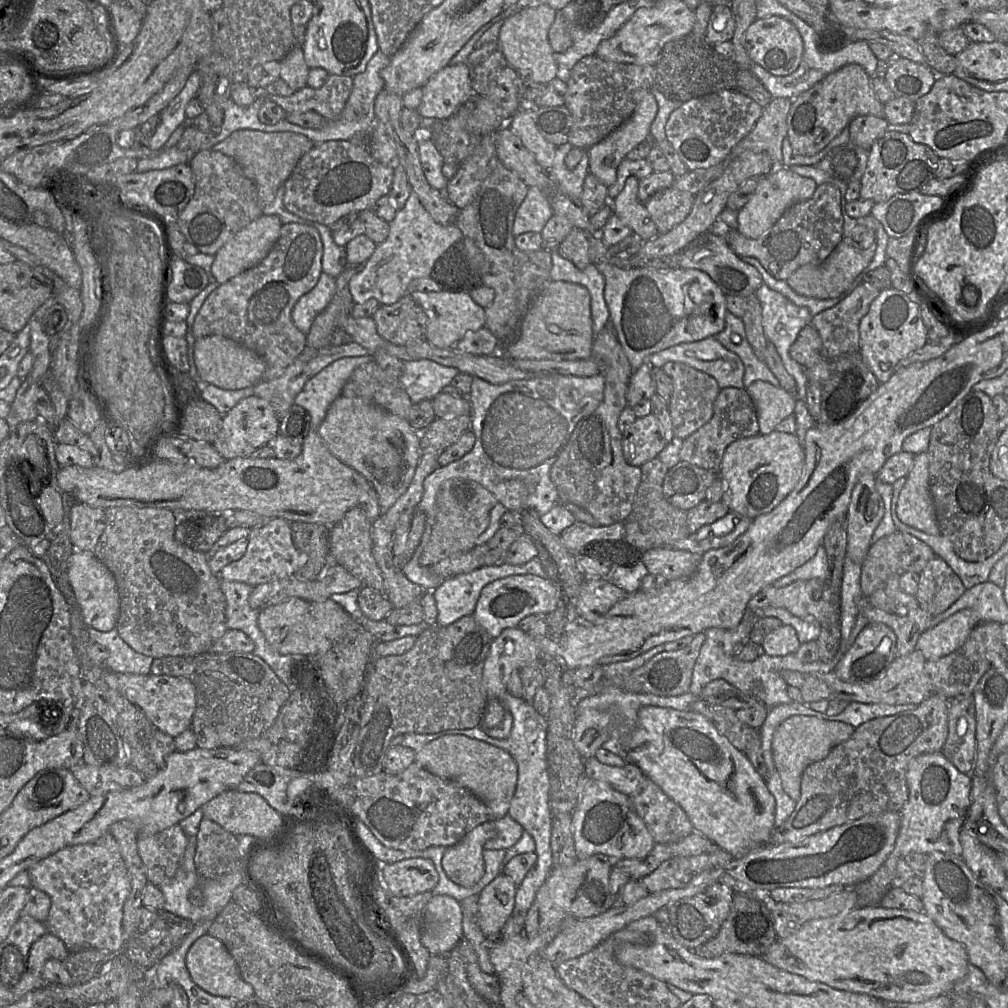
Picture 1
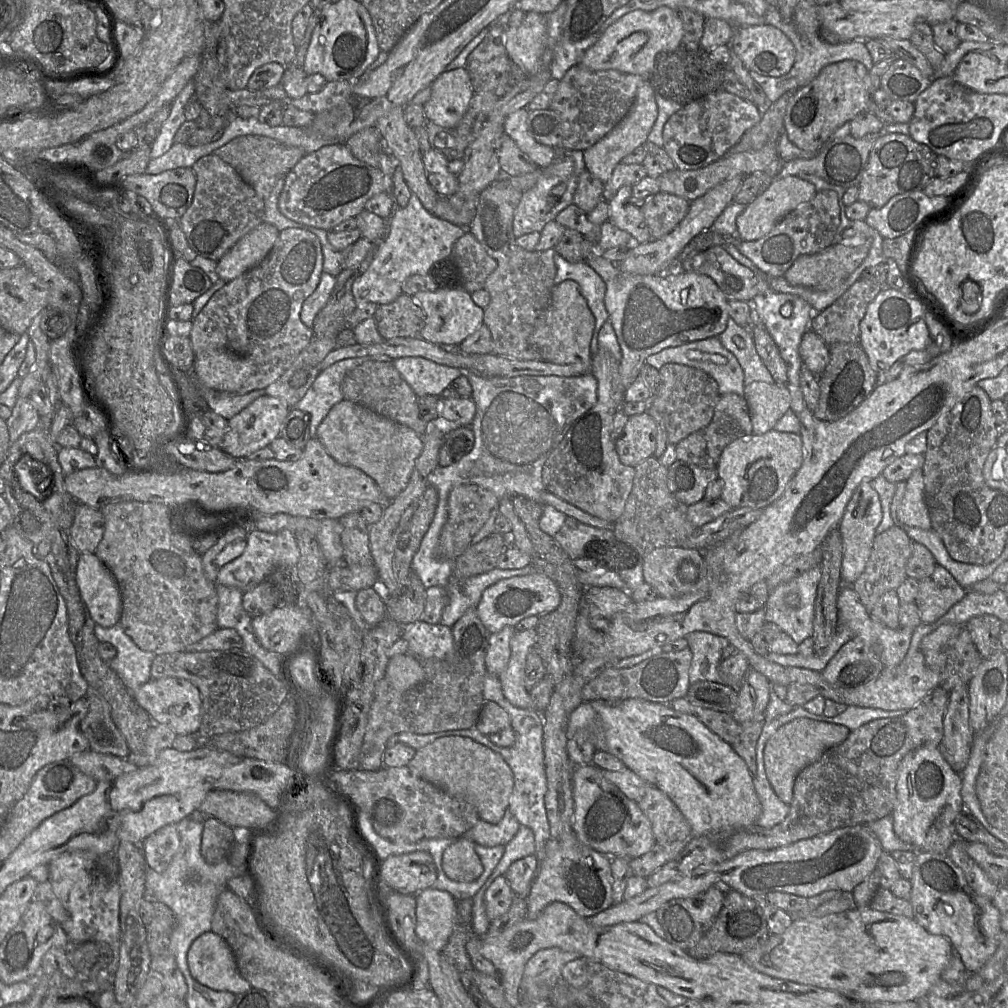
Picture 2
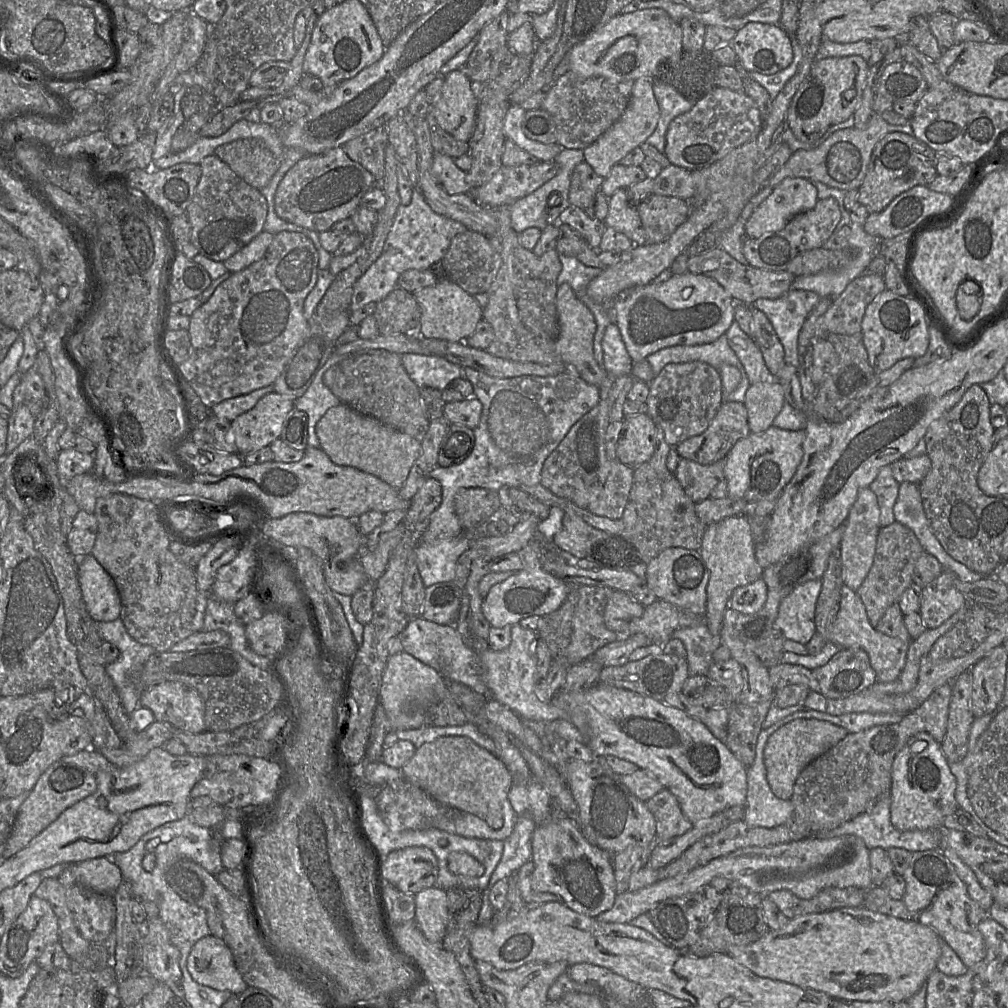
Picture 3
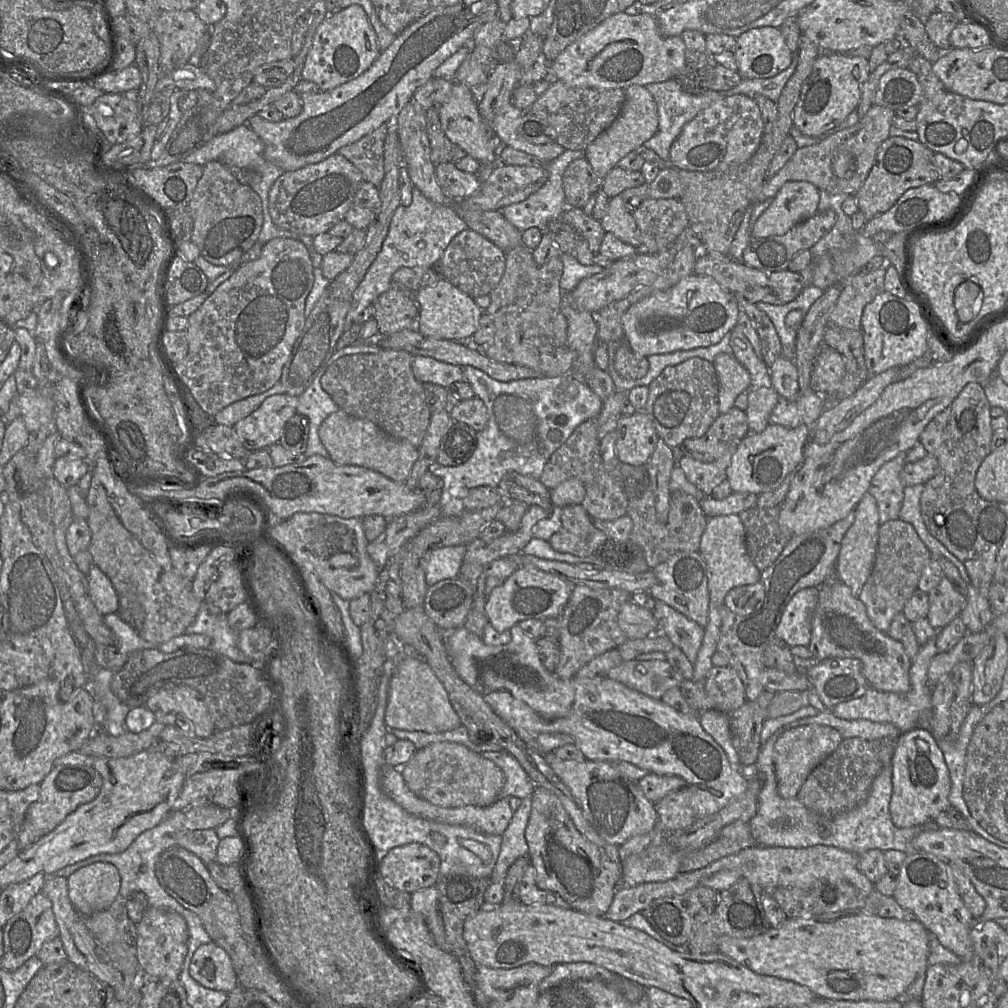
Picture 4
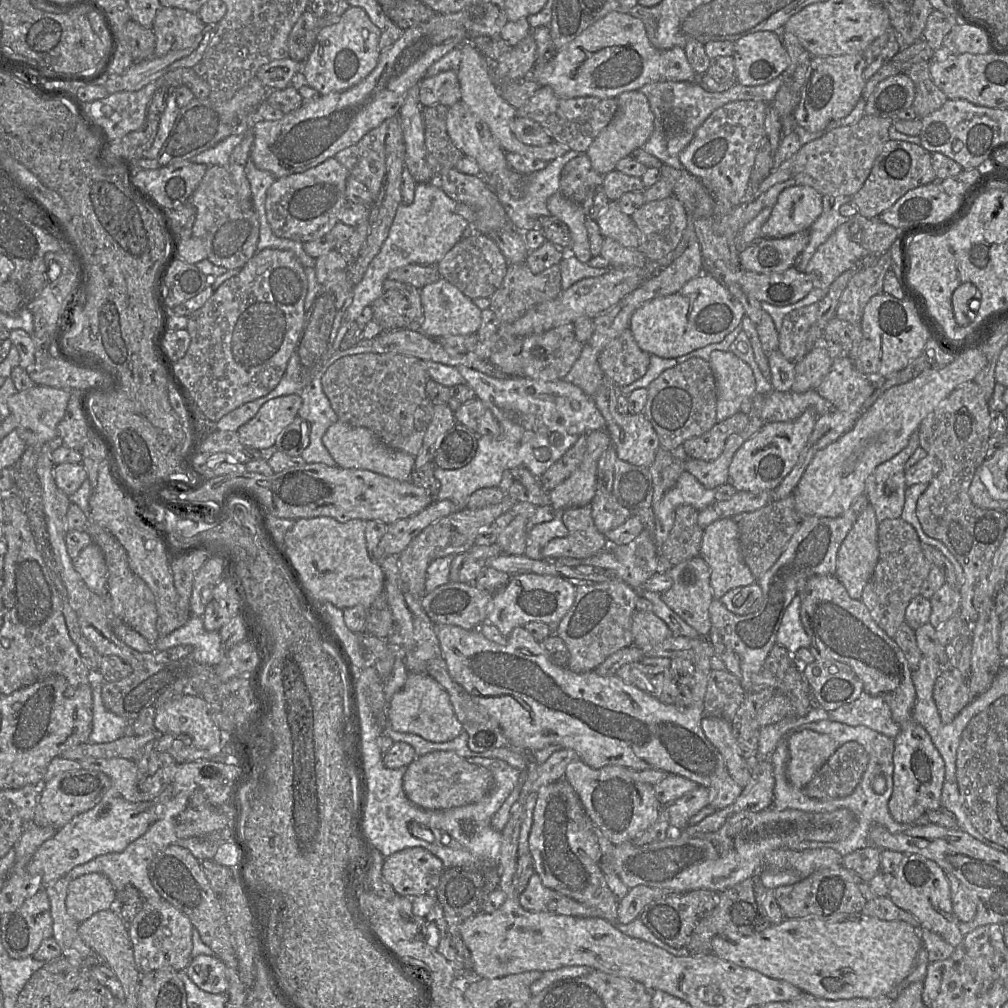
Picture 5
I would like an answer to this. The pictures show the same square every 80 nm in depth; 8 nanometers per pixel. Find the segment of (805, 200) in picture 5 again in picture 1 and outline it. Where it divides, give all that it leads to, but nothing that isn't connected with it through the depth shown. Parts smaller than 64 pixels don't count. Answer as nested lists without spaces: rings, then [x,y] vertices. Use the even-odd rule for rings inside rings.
[[[777,167],[757,180],[755,192],[738,211],[737,230],[751,239],[758,239],[767,233],[790,206],[811,198],[818,187],[815,180],[801,176],[786,167]]]

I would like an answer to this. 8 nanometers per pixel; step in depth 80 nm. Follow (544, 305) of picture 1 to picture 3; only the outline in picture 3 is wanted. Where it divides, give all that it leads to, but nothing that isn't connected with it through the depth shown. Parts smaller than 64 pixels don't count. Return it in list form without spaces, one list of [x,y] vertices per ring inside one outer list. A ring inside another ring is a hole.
[[[568,283],[557,289],[556,307],[558,313],[559,333],[555,342],[555,350],[568,368],[571,368],[583,380],[597,387],[608,375],[603,366],[594,358],[593,339],[596,332],[596,320],[591,310],[579,300]]]

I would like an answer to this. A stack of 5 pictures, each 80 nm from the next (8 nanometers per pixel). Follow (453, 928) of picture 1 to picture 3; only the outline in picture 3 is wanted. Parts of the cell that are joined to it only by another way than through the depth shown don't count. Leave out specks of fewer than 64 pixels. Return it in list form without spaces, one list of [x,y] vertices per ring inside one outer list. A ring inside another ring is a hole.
[[[431,887],[414,895],[415,922],[433,944],[441,944],[448,925],[446,891]]]

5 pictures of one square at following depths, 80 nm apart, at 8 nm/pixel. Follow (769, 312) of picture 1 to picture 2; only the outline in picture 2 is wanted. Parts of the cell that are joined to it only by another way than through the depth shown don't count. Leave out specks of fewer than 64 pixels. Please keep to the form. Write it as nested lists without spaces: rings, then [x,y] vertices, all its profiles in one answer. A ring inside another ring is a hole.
[[[771,289],[755,296],[751,304],[754,311],[754,322],[760,322],[766,327],[779,348],[787,368],[788,383],[800,386],[800,372],[804,363],[799,355],[799,346],[803,335],[811,329],[811,321],[815,315],[812,306],[798,295],[776,292]],[[787,302],[792,303],[793,312],[789,317],[783,317],[780,310]]]

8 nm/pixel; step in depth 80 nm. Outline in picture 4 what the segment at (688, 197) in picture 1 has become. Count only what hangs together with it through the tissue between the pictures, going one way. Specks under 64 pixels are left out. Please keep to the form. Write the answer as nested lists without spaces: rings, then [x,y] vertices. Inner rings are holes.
[[[650,198],[633,212],[641,233],[639,252],[654,254],[667,250],[689,226],[685,206],[679,198]]]

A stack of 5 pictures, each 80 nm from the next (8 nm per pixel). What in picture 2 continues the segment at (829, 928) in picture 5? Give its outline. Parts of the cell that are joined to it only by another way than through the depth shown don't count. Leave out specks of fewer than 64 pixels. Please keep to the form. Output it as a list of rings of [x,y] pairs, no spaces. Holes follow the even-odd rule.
[[[854,907],[822,917],[794,918],[783,933],[771,934],[764,944],[740,956],[760,973],[835,991],[852,1001],[905,1002],[926,998],[931,987],[941,978],[953,952],[947,938],[930,933],[913,918],[870,907]]]

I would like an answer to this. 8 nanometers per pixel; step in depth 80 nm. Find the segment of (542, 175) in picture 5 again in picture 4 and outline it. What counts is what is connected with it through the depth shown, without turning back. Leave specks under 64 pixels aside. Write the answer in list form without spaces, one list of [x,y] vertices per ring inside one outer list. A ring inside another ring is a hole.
[[[568,150],[546,163],[548,179],[544,185],[532,193],[525,200],[507,205],[501,209],[501,213],[516,229],[523,232],[531,227],[540,228],[545,231],[547,224],[554,219],[561,219],[563,212],[566,210],[567,202],[565,199],[562,177],[568,165],[579,158],[585,158],[584,150]]]

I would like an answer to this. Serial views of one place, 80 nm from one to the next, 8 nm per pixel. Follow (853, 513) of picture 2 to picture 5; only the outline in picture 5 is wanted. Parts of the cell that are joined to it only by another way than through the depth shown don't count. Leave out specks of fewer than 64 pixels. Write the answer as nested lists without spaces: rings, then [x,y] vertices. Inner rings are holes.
[[[868,504],[857,518],[838,551],[835,576],[854,600],[861,600],[863,589],[872,577],[878,562],[878,525],[875,510],[871,504]]]

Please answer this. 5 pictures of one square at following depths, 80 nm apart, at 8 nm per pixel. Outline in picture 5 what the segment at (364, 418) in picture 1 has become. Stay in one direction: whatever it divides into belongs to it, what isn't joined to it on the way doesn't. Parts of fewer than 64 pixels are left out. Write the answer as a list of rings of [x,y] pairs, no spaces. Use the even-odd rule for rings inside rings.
[[[338,420],[327,429],[322,442],[340,468],[370,470],[399,481],[411,479],[415,457],[386,446],[367,428],[355,427]]]

